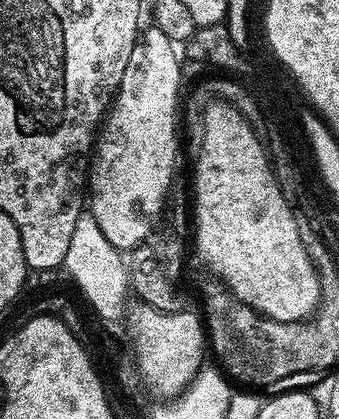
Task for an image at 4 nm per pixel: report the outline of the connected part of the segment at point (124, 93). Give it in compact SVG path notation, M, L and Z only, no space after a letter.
M157 27L145 28L136 38L130 63L122 71L122 83L109 108L112 121L108 121L104 141L100 141L100 154L96 156L96 213L92 217L108 242L121 251L145 240L144 245L153 236L152 224L164 209L176 173L176 160L180 157L176 116L182 113L180 57L176 49L165 31Z

